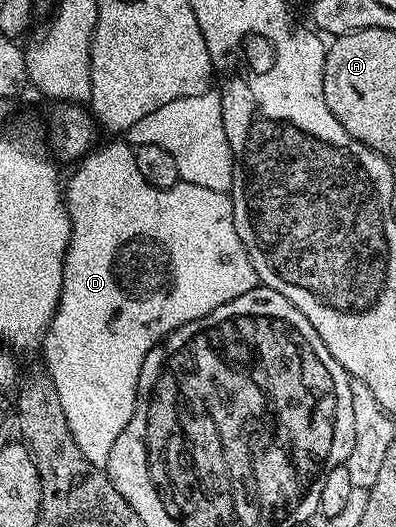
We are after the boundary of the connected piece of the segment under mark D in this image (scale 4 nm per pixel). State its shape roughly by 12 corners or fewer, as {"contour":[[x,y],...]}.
{"contour":[[126,140],[65,181],[41,342],[106,470],[145,355],[260,284],[228,194]]}

